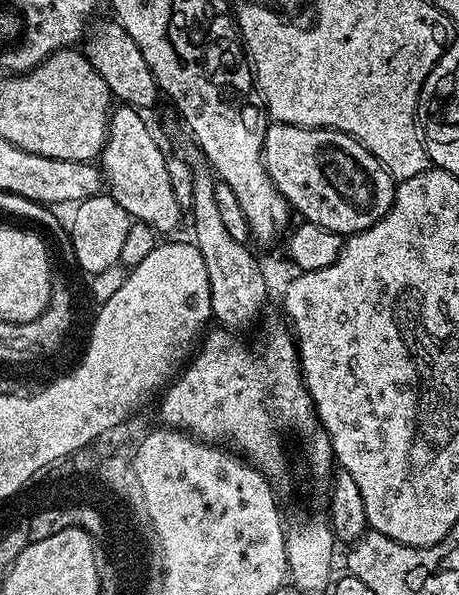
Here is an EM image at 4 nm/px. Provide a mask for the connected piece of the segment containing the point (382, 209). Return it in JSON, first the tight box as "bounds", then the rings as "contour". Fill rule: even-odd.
{"bounds":[264,123,397,238],"contour":[[[269,123],[264,135],[264,165],[274,186],[288,199],[295,211],[297,208],[304,215],[301,217],[307,223],[336,232],[342,238],[377,224],[391,210],[396,197],[397,181],[384,169],[382,162],[378,162],[378,158],[374,158],[374,154],[370,154],[362,142],[333,128],[303,128],[293,124]]]}

